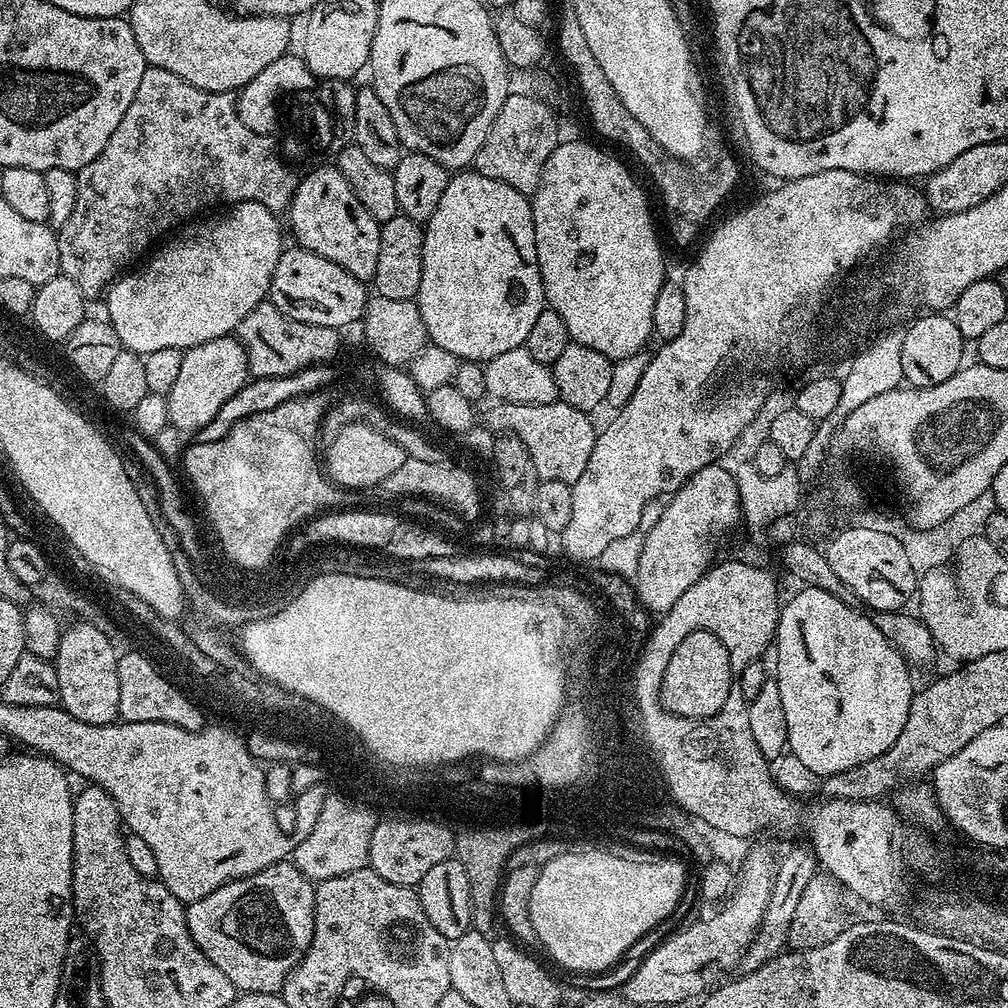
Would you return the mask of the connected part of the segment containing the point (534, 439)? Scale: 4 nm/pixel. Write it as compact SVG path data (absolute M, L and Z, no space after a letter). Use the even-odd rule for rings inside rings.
M502 404L488 412L487 427L500 434L511 434L520 439L529 458L534 460L534 470L541 481L557 479L569 485L576 484L590 462L590 454L596 445L597 425L592 425L592 416L574 406L555 404Z

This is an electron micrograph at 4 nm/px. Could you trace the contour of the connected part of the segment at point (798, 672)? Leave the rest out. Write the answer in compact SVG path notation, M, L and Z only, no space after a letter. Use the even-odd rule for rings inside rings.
M804 586L801 589L801 592L789 604L787 601L780 610L780 621L776 627L776 639L774 641L774 652L776 648L774 677L782 696L783 711L786 714L787 751L798 758L802 762L802 766L807 766L808 769L816 771L823 778L838 774L842 770L850 770L854 766L862 766L862 762L870 762L870 758L878 758L878 754L890 750L890 746L894 746L898 734L902 734L902 726L906 726L906 714L910 714L910 702L914 695L914 687L912 688L912 676L908 673L910 671L908 661L880 633L871 615L865 614L863 616L862 613L855 612L855 607L852 604L842 602L837 596L821 588Z

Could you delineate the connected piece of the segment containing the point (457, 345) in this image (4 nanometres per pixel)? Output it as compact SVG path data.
M464 170L453 175L448 181L446 190L442 190L442 202L438 202L438 210L423 225L424 245L422 246L422 282L418 286L416 305L422 314L422 322L428 331L429 341L457 356L458 360L474 360L487 362L498 358L498 354L506 354L506 350L523 348L527 345L530 329L534 322L538 322L538 314L542 314L546 307L542 274L538 270L538 254L534 242L534 218L532 217L532 202L514 186L506 186L506 182L498 182L494 178L486 178L481 172Z

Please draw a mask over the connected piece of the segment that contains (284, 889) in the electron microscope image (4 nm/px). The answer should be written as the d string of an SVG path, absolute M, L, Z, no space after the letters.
M281 862L258 870L246 878L238 878L218 886L206 898L198 898L187 905L188 929L194 938L196 948L234 982L237 993L275 992L284 987L286 978L297 968L301 958L312 941L314 934L314 902L316 901L316 884L304 877L295 863Z

